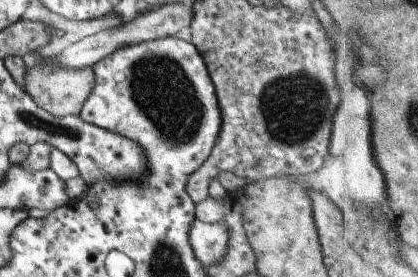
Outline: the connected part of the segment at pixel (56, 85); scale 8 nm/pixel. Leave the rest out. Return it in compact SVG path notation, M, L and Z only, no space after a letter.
M34 54L32 67L25 67L23 75L23 89L32 101L54 117L77 116L84 100L92 91L95 83L93 69L90 66L78 69L57 66L54 62L47 62L42 56Z

